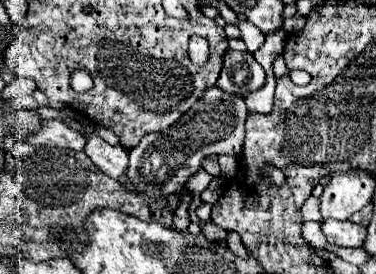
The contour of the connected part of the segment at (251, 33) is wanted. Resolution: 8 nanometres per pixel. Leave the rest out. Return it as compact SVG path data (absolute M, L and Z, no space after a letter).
M240 19L240 21L238 21L238 29L240 29L242 41L246 43L246 47L248 47L250 53L254 53L258 47L264 45L264 33L260 33L250 21Z

